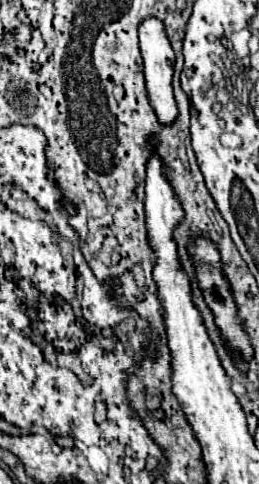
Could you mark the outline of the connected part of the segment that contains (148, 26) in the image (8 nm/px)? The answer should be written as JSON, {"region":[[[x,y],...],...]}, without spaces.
{"region":[[[150,17],[140,25],[140,51],[144,59],[144,79],[146,79],[146,93],[148,101],[162,125],[172,125],[178,117],[176,99],[172,93],[172,63],[174,63],[174,51],[170,47],[170,41],[166,39],[162,21]]]}

